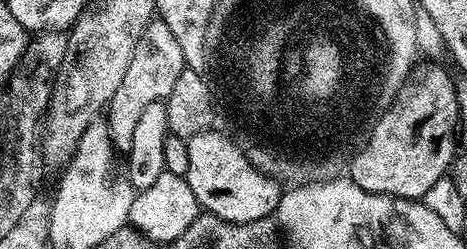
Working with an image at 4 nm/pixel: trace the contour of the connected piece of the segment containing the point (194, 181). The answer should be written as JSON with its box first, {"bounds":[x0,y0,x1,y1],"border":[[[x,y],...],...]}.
{"bounds":[185,131,284,225],"border":[[[203,131],[189,138],[186,143],[188,171],[185,178],[199,206],[213,217],[231,221],[234,225],[270,217],[277,210],[284,192],[283,186],[266,173],[261,173],[245,155],[239,156],[225,132],[214,132]]]}

